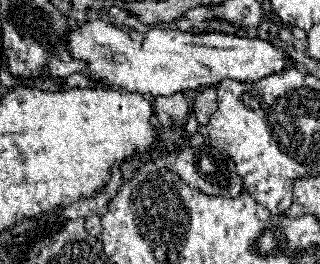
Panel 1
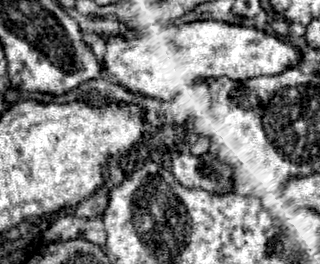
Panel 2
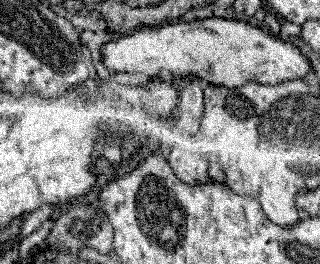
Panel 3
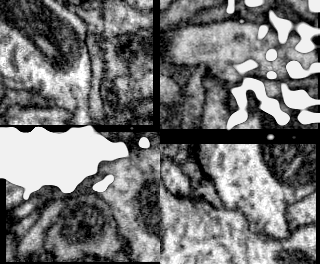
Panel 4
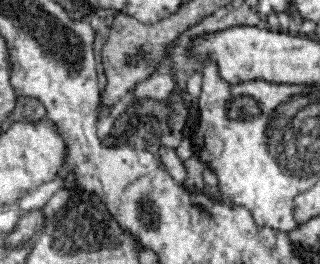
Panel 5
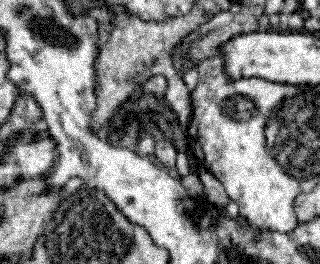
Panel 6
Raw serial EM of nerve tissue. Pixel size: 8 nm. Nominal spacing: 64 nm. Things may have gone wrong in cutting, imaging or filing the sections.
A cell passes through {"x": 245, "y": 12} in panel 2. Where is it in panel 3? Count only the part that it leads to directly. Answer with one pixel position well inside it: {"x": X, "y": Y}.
{"x": 248, "y": 4}

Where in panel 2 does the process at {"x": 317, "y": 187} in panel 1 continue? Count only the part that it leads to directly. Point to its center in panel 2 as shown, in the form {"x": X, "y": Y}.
{"x": 311, "y": 192}

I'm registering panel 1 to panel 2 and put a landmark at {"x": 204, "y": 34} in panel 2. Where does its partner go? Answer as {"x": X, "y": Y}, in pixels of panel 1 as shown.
{"x": 208, "y": 38}

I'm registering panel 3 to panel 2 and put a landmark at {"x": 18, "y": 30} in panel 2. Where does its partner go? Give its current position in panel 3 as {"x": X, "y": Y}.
{"x": 4, "y": 28}

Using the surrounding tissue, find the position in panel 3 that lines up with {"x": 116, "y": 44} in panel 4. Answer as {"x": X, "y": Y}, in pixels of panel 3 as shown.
{"x": 114, "y": 49}

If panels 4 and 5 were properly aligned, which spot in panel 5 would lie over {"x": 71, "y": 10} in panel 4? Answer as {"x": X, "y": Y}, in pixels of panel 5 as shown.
{"x": 78, "y": 17}

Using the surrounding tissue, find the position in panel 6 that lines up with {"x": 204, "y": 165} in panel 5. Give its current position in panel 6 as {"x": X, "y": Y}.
{"x": 204, "y": 163}

